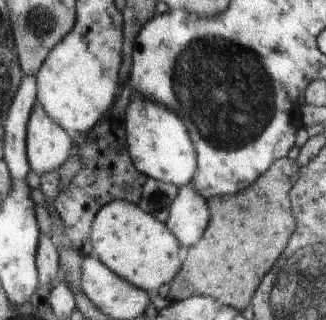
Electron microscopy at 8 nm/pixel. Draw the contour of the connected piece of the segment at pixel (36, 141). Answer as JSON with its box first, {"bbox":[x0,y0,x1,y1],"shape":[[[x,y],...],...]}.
{"bbox":[27,101,74,176],"shape":[[[36,101],[27,122],[27,159],[29,167],[39,176],[64,166],[74,145],[66,132]]]}

